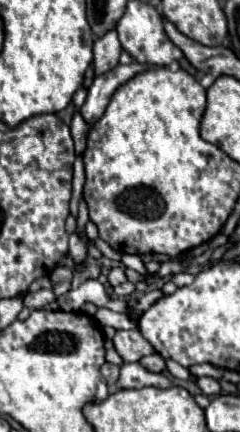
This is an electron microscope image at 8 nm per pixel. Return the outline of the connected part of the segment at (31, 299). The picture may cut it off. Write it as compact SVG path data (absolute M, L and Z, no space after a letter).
M46 288L36 290L36 292L26 292L26 294L22 296L24 306L30 308L30 310L34 310L34 308L44 308L44 306L50 304L52 300L56 300L56 294L54 294L52 290L46 290Z

